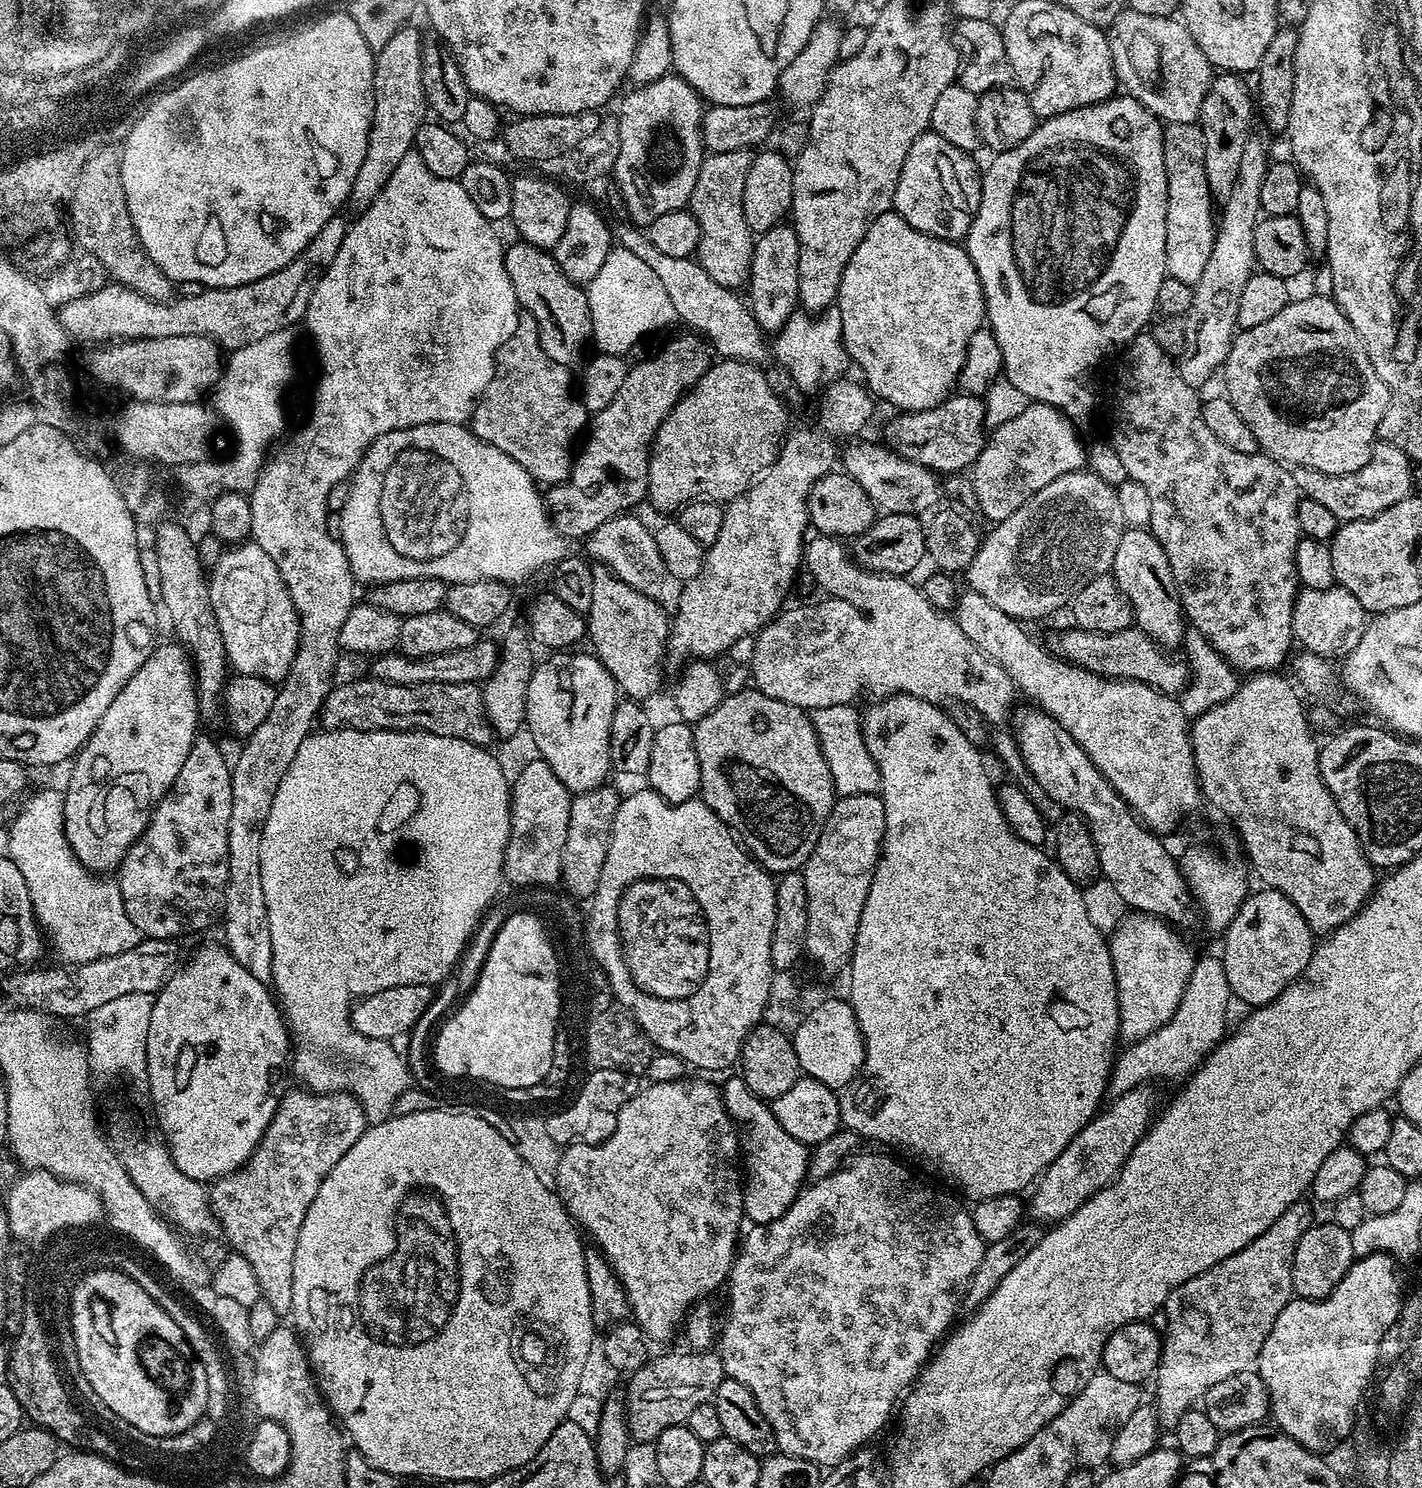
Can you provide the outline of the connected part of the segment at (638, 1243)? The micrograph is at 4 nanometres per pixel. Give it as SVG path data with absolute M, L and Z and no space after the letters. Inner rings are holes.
M667 1080L641 1087L636 1096L630 1098L626 1106L622 1106L618 1114L618 1126L614 1134L610 1134L610 1138L606 1138L601 1145L572 1148L571 1152L564 1153L565 1158L560 1166L560 1186L564 1198L571 1205L572 1212L575 1212L576 1224L596 1239L593 1240L595 1247L604 1253L614 1274L622 1282L628 1295L631 1319L643 1330L645 1337L655 1342L666 1340L675 1331L678 1332L688 1312L695 1305L690 1296L696 1294L698 1288L708 1288L715 1293L717 1290L712 1284L716 1286L716 1280L724 1284L720 1272L725 1272L724 1268L729 1270L726 1281L728 1317L722 1320L722 1327L718 1332L718 1351L725 1377L734 1382L742 1382L742 1386L746 1386L746 1390L754 1394L754 1402L758 1402L758 1410L766 1414L766 1422L770 1422L774 1430L776 1447L783 1455L806 1458L806 1462L814 1462L817 1466L841 1464L847 1456L865 1447L871 1436L879 1434L892 1412L892 1407L895 1404L897 1407L906 1389L919 1377L934 1349L953 1327L952 1319L956 1316L956 1304L958 1308L958 1294L963 1293L971 1282L986 1247L985 1240L974 1230L971 1211L967 1207L963 1208L954 1197L915 1180L910 1169L903 1168L898 1161L891 1160L888 1156L857 1155L856 1161L853 1159L834 1174L801 1187L796 1201L788 1207L786 1214L782 1214L782 1218L774 1218L774 1222L769 1224L752 1224L744 1236L744 1245L736 1256L740 1223L745 1223L746 1220L742 1172L738 1167L738 1157L741 1155L740 1138L736 1125L724 1109L721 1089L717 1085L715 1088L714 1085L707 1084L704 1080ZM698 1260L704 1260L704 1264L708 1264L708 1276L698 1276Z

